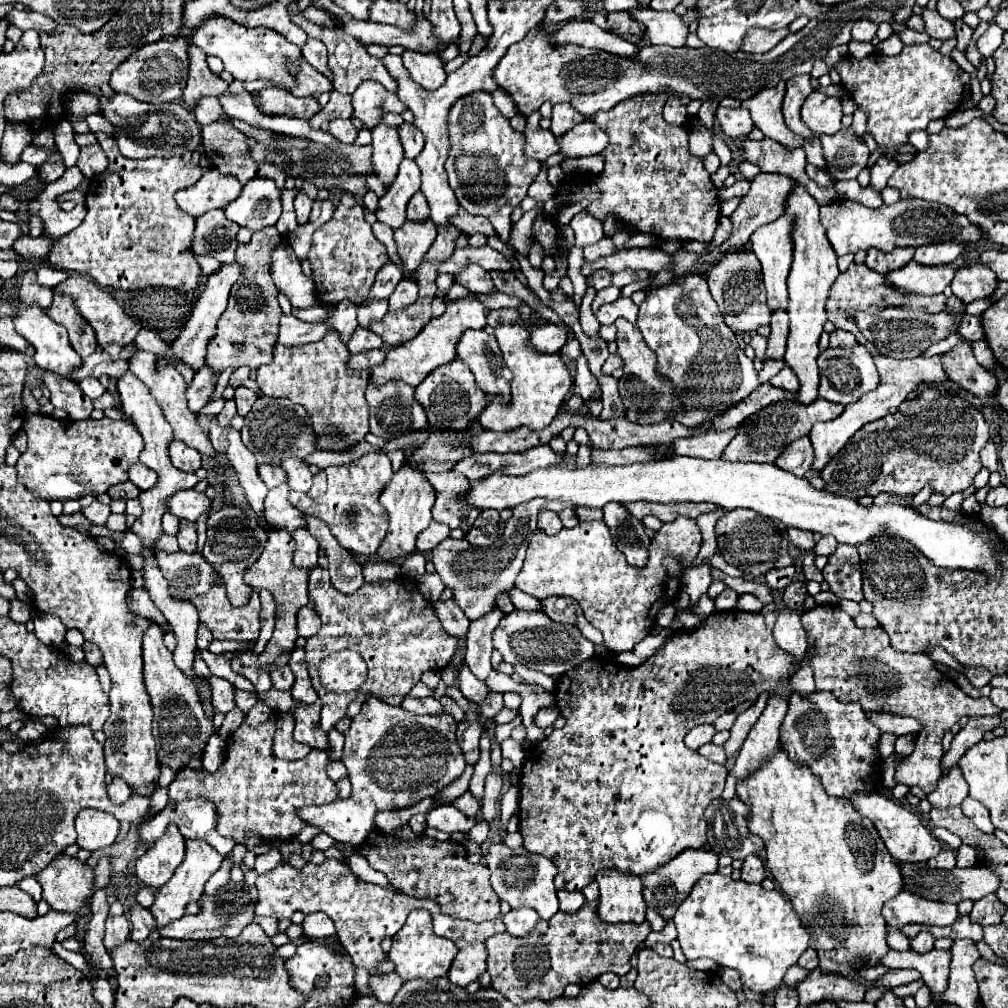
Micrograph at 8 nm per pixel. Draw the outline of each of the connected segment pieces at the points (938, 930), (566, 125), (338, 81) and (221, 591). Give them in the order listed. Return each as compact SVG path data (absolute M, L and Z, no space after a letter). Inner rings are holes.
M967 915L957 917L957 921L949 927L931 927L931 933L935 937L951 937L951 939L973 939L979 941L983 937L983 927L971 923Z
M557 103L557 105L553 105L553 117L551 117L551 119L553 119L551 131L553 131L555 135L563 135L563 133L569 131L573 125L585 121L585 117L583 117L579 111L575 111L569 103Z
M291 13L291 21L295 25L299 25L308 35L308 37L321 39L325 43L325 47L329 49L329 69L333 71L333 89L339 91L339 93L347 93L351 95L363 81L371 79L371 81L379 81L383 83L383 87L387 87L389 91L397 93L397 81L389 75L389 71L385 69L383 61L377 59L377 57L371 57L365 49L365 45L357 43L353 37L349 37L345 31L341 29L329 29L329 27L321 27L316 23L307 21L301 13Z
M219 583L191 601L199 611L199 621L213 633L213 639L255 641L259 637L261 605L257 593L253 593L247 605L233 607L227 599L225 585Z

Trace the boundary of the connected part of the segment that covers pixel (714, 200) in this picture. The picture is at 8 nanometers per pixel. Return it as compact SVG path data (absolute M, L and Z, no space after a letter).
M637 95L637 99L625 99L625 103L617 103L611 111L597 113L593 121L603 127L609 135L609 147L603 151L605 155L605 171L599 177L571 177L567 179L555 199L561 207L577 203L581 199L591 199L587 207L597 219L605 219L607 213L613 213L625 227L631 227L641 233L649 233L657 239L675 239L675 241L705 241L709 243L717 229L719 219L719 197L717 189L711 181L711 175L703 167L703 159L689 153L687 129L681 125L665 123L661 111L667 101L667 95Z

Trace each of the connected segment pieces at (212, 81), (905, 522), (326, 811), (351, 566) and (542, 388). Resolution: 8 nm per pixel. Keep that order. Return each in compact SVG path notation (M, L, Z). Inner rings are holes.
M189 45L187 55L189 55L189 79L183 93L183 101L187 103L189 109L193 109L195 101L201 99L203 95L219 97L229 85L207 67L205 61L207 55L197 45Z
M669 457L653 459L647 463L633 463L627 467L593 467L583 469L571 467L545 467L535 469L523 477L509 477L499 471L493 475L471 483L467 501L479 509L513 509L519 503L527 503L535 497L573 501L577 507L603 507L609 501L629 503L629 501L653 501L653 503L677 503L677 501L709 501L727 511L745 507L771 519L779 519L789 527L807 529L821 535L833 535L839 543L861 545L879 533L891 533L895 537L913 543L927 559L939 567L951 569L971 569L983 571L989 577L999 577L1003 567L997 563L995 549L987 541L985 533L973 533L967 525L931 521L911 507L899 503L871 505L863 507L853 499L837 497L827 491L817 491L809 485L805 477L797 477L767 463L731 463L723 459L695 459L695 457Z
M371 697L345 731L341 761L353 783L351 797L327 805L301 807L297 815L339 843L361 845L375 827L375 813L411 807L461 777L465 759L457 745L455 729L455 719L445 709L437 715L413 715Z
M303 515L307 519L307 531L315 535L319 541L321 549L325 549L325 555L329 557L329 573L331 573L331 583L335 589L341 593L355 593L365 581L361 573L361 563L353 557L353 553L345 551L337 539L331 535L329 527L313 517L313 515Z
M501 309L501 311L491 311L489 313L489 325L495 329L495 337L499 343L499 349L503 353L505 365L513 371L513 383L511 383L511 405L501 405L499 399L495 397L489 407L479 415L481 425L487 431L513 431L519 427L529 427L529 429L543 429L547 427L553 417L557 415L561 403L565 401L573 381L571 373L565 365L565 359L561 355L545 355L533 349L529 343L531 331L525 327L525 321L521 319L517 309Z

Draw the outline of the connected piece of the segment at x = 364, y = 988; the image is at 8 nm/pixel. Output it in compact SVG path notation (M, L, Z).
M355 967L355 987L359 994L363 996L373 997L375 996L371 994L371 990L369 989L369 973L367 970L363 970L363 968Z

